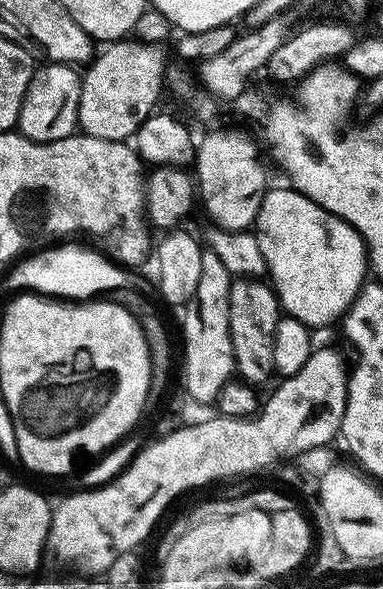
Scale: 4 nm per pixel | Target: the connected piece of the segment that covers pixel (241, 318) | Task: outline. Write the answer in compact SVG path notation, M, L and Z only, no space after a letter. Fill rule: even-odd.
M238 277L231 282L228 301L228 325L237 374L250 385L266 383L275 374L272 341L280 318L280 304L269 282L258 277Z

